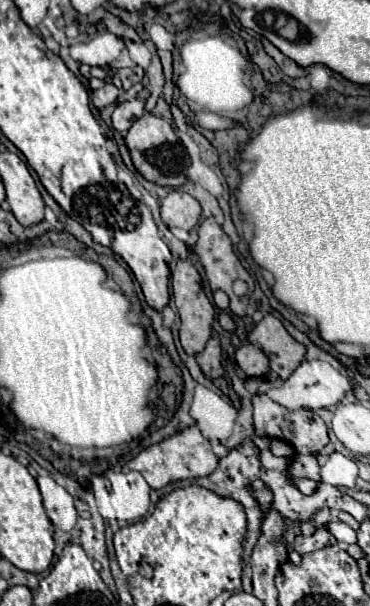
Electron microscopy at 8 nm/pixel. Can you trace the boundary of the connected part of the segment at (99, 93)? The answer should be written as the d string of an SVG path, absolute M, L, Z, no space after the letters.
M105 84L103 88L99 88L99 90L95 90L91 94L91 102L97 108L105 108L105 106L109 106L109 104L113 104L117 100L117 94L119 94L119 90L113 84Z

